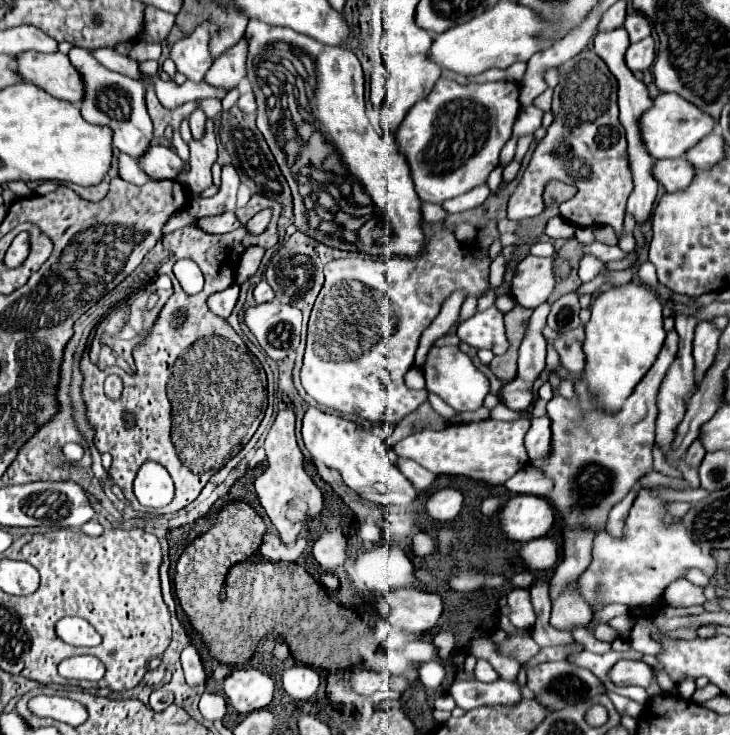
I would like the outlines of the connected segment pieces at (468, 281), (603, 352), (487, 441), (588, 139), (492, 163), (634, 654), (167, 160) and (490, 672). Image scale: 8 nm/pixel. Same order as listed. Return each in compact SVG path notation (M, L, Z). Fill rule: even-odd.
M442 224L442 226L436 226L434 234L428 238L424 250L420 252L420 256L396 256L396 258L388 258L388 260L380 260L380 258L370 258L370 256L364 256L364 254L348 254L344 258L336 258L332 262L328 262L324 266L324 276L326 276L326 282L316 298L316 304L312 308L312 316L310 316L310 322L308 322L308 344L306 344L306 354L304 354L304 366L302 366L302 372L300 372L300 378L302 378L302 386L304 390L322 406L328 406L328 408L334 408L342 414L356 414L360 418L366 418L374 424L382 424L382 422L398 424L402 418L408 416L414 406L418 408L426 398L428 394L424 390L410 390L406 384L404 384L404 374L412 368L414 364L414 352L418 348L418 340L420 340L420 334L432 324L432 320L438 316L444 300L456 292L456 290L462 290L466 296L484 296L486 288L488 288L488 274L490 274L490 256L484 256L484 258L478 258L476 256L476 250L472 246L464 246L460 244L454 234Z
M624 284L602 292L592 304L592 318L586 324L584 356L586 366L582 380L588 384L588 392L600 402L604 414L616 414L624 400L634 392L636 384L652 368L666 332L662 328L662 304L656 294L644 284Z
M528 418L516 422L482 420L470 424L450 424L444 430L422 430L418 434L412 434L398 442L398 446L394 446L394 452L400 458L416 460L420 466L438 476L466 476L490 486L500 486L528 464L528 454L524 448L528 426Z
M582 50L568 62L560 64L558 74L560 80L552 98L554 122L550 124L544 140L536 146L520 184L508 200L508 220L522 220L542 214L542 192L546 182L562 180L578 188L574 198L560 204L560 216L564 220L576 226L608 224L620 234L626 200L632 192L632 172L628 164L624 128L618 120L618 82L604 60L594 54L594 50ZM588 114L602 116L588 120Z
M440 78L440 80L436 82L436 86L432 88L432 92L430 92L422 102L416 102L416 104L408 110L408 114L406 114L406 118L402 120L398 132L394 134L394 140L396 140L396 144L398 144L400 154L402 154L402 156L408 160L408 164L410 164L410 174L412 174L412 180L414 180L414 186L416 186L416 194L418 194L418 198L420 198L422 202L442 204L442 202L448 200L448 198L456 198L456 196L466 194L468 190L472 190L472 188L476 188L476 186L486 184L488 174L498 166L498 156L500 156L502 146L504 146L504 144L510 140L510 136L512 136L512 124L514 124L514 120L516 120L516 116L518 116L518 110L520 110L518 96L520 96L520 86L518 86L516 82L504 82L504 80L500 80L500 82L486 82L486 84L458 84L458 82L454 82L454 80Z
M630 649L630 651L625 653L610 650L604 654L595 654L584 650L584 652L580 652L580 654L568 656L566 660L568 660L570 664L580 666L580 668L588 668L594 676L598 676L598 678L604 682L604 680L606 680L606 672L614 666L614 662L622 658L641 660L642 657L643 654L634 649Z
M150 146L144 152L144 156L140 156L138 166L152 180L162 180L162 178L172 178L174 180L178 176L178 172L182 170L184 162L168 146Z
M478 660L476 668L474 668L474 676L480 682L494 682L494 680L498 680L498 672L486 660Z

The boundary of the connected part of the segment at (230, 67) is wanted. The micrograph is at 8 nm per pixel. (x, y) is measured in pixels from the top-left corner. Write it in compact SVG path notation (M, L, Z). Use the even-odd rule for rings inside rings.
M242 36L232 48L228 48L220 58L214 60L212 68L206 72L206 82L214 86L234 88L246 76L248 40Z

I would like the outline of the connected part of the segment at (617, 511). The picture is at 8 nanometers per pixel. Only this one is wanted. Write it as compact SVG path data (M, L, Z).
M630 490L618 504L614 504L614 508L610 510L610 516L608 516L608 522L606 522L606 532L614 538L622 538L622 528L624 528L624 522L626 522L626 516L628 516L628 510L632 506L636 498L636 490Z

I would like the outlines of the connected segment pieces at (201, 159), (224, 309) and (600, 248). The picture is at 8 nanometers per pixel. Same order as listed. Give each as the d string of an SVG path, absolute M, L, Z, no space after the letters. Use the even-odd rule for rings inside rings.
M212 118L206 120L206 130L200 140L190 142L190 172L178 176L178 182L192 194L202 194L212 186L212 164L216 162L216 134Z
M234 283L232 288L212 294L212 298L208 298L208 306L210 306L210 310L214 314L218 314L220 318L228 320L228 316L232 314L232 310L234 310L234 306L238 302L238 294L240 294L240 286Z
M597 241L593 242L591 245L583 247L583 251L585 254L594 255L605 264L610 261L622 259L626 256L626 253L622 251L618 245L607 246Z

